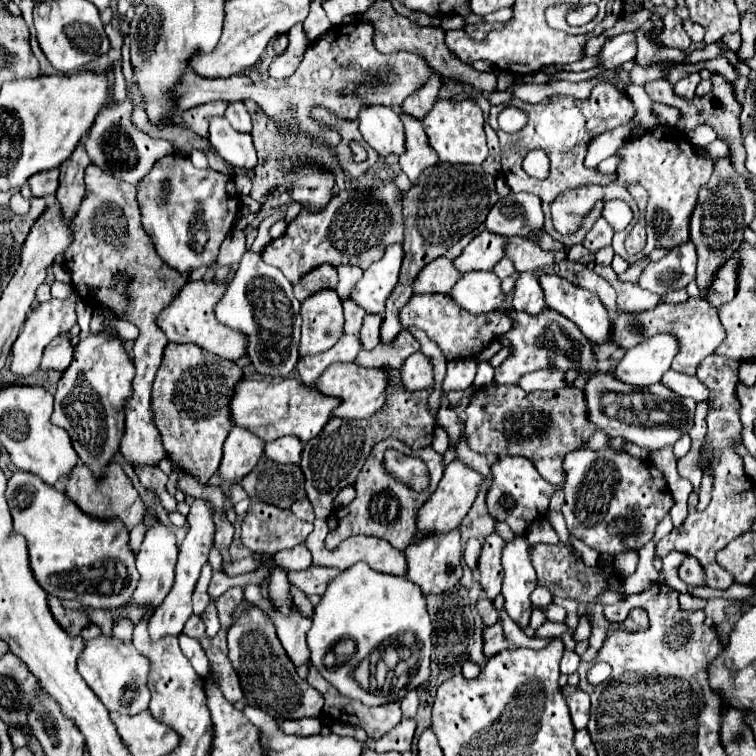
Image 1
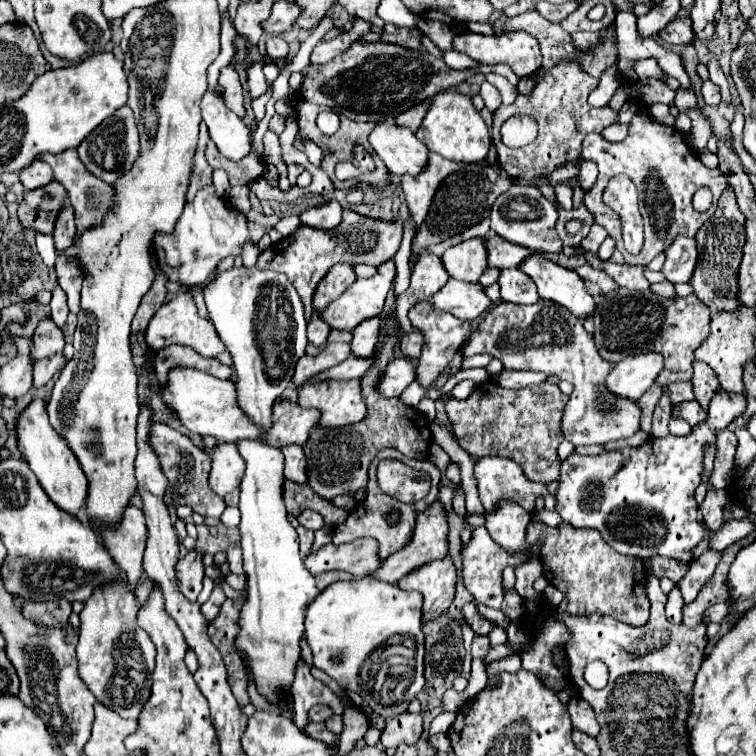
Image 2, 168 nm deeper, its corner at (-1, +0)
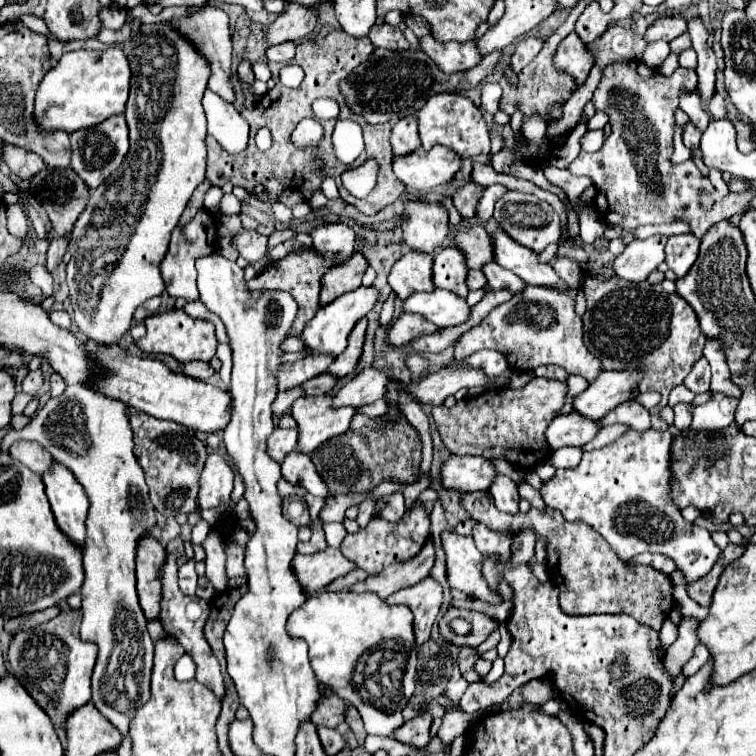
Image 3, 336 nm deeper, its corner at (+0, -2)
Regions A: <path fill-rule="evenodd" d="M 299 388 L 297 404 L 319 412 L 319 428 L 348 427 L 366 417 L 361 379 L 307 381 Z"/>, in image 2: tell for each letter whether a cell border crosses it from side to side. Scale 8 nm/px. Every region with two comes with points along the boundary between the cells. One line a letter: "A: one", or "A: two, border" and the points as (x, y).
A: one

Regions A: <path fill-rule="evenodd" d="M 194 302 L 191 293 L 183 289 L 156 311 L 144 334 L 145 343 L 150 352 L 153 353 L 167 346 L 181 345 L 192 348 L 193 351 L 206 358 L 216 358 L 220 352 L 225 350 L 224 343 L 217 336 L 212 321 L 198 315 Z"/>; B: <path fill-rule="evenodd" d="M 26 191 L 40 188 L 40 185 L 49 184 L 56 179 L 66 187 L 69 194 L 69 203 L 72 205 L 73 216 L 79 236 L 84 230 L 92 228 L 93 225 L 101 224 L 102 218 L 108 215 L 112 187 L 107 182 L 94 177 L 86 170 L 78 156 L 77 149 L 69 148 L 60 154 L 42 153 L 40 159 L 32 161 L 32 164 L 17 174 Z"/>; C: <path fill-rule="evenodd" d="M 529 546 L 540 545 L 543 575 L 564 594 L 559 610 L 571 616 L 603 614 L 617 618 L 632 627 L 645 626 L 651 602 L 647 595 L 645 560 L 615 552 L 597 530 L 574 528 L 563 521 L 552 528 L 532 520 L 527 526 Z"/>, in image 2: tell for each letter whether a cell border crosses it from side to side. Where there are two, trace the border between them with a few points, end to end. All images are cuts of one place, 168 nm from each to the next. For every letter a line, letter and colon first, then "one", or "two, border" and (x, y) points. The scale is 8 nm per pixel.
A: one
B: two, border (40, 159), (43, 159), (51, 167), (54, 178)
C: one

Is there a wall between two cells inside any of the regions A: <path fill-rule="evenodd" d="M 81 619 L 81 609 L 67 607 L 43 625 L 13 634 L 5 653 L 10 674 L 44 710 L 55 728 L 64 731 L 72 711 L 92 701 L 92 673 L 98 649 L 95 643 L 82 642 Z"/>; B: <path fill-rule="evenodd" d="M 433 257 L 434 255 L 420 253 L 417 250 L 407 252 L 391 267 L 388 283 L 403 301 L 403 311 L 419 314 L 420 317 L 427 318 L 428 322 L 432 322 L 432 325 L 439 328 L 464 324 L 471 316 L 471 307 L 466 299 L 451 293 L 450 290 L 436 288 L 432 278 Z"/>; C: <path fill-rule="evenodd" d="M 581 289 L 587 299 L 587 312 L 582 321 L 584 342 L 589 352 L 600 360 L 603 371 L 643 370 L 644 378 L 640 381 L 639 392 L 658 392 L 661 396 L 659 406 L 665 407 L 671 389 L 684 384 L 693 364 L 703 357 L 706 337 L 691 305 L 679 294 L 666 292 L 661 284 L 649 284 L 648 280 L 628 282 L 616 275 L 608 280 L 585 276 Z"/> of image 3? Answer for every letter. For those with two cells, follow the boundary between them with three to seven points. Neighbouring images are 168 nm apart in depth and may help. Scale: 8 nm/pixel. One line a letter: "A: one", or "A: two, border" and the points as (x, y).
A: one
B: two, border (436, 288), (431, 291), (416, 291), (403, 301)
C: one

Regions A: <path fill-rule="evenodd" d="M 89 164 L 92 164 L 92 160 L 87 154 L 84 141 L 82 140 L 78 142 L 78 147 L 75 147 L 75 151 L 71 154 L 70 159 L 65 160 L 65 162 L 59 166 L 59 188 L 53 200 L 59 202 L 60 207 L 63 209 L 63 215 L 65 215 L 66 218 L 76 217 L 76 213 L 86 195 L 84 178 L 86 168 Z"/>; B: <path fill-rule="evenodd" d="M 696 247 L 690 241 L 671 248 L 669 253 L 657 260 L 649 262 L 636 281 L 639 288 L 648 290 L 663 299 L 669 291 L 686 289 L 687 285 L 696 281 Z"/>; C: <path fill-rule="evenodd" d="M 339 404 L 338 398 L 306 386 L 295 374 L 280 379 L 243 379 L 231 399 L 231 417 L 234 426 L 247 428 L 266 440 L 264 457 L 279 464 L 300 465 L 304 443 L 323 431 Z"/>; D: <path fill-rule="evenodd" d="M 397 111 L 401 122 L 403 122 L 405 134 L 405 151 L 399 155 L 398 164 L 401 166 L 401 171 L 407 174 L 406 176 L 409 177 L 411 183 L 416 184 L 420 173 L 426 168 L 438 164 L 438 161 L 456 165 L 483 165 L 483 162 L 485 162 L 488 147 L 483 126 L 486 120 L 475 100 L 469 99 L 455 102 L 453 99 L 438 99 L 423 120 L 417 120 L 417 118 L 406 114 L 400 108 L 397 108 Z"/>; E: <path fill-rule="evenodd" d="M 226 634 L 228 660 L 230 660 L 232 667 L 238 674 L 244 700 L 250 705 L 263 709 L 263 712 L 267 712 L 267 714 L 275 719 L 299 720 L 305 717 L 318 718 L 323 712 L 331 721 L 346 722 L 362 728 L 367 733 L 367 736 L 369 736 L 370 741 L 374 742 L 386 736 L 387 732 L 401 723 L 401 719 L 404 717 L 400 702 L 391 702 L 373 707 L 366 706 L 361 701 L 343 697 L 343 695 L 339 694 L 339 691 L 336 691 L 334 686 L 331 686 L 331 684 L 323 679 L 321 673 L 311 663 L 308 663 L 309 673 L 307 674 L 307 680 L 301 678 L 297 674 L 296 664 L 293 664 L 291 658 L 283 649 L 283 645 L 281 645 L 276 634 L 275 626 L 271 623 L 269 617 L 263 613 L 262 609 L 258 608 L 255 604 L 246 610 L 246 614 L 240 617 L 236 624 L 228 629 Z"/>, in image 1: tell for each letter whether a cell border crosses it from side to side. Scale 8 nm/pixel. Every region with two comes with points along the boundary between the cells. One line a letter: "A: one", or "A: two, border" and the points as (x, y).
A: one
B: one
C: two, border (266, 442), (281, 435), (292, 434), (303, 443)
D: two, border (422, 120), (421, 125), (428, 140), (428, 145), (439, 160)
E: two, border (306, 681), (322, 696), (322, 711)

